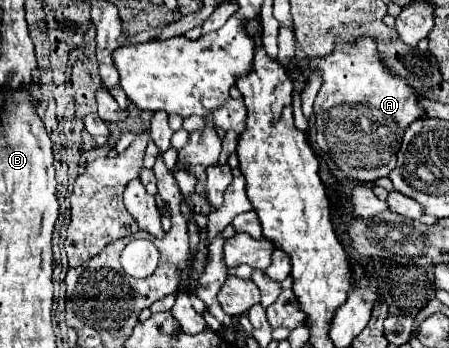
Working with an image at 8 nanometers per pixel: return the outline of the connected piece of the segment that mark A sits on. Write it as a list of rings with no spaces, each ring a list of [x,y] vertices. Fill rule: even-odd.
[[[370,35],[356,37],[354,43],[338,37],[332,55],[322,59],[312,59],[310,67],[322,71],[322,87],[314,101],[314,117],[316,117],[316,145],[324,153],[332,157],[338,169],[356,181],[372,183],[378,177],[386,177],[396,167],[396,153],[400,149],[400,135],[414,121],[424,117],[424,109],[420,107],[420,95],[408,87],[406,79],[392,75],[392,71],[378,57],[376,41]]]

